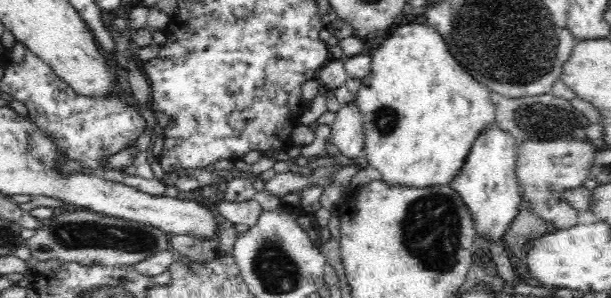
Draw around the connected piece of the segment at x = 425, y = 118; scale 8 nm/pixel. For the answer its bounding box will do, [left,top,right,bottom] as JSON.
[331,20,496,188]

